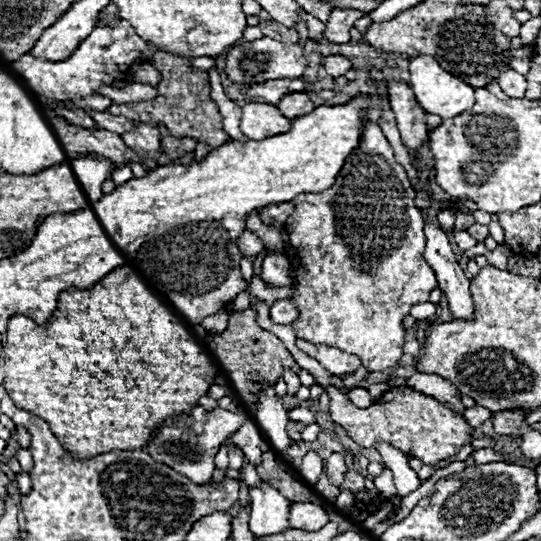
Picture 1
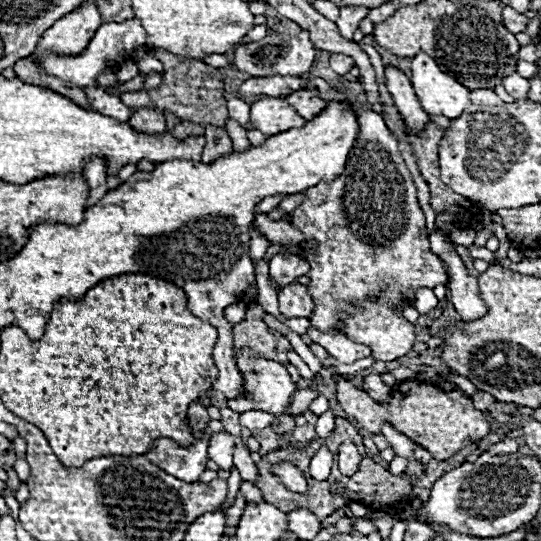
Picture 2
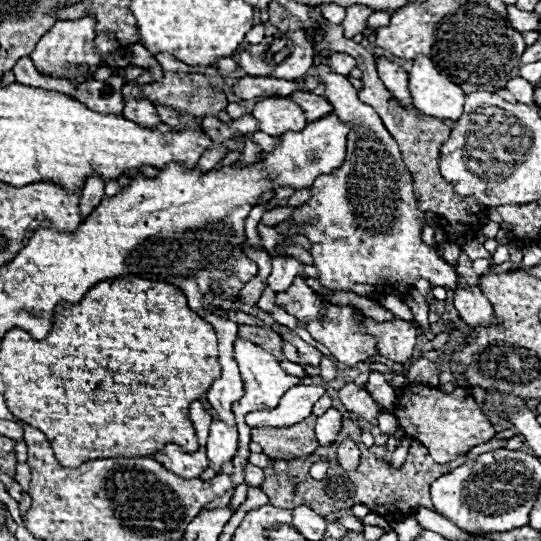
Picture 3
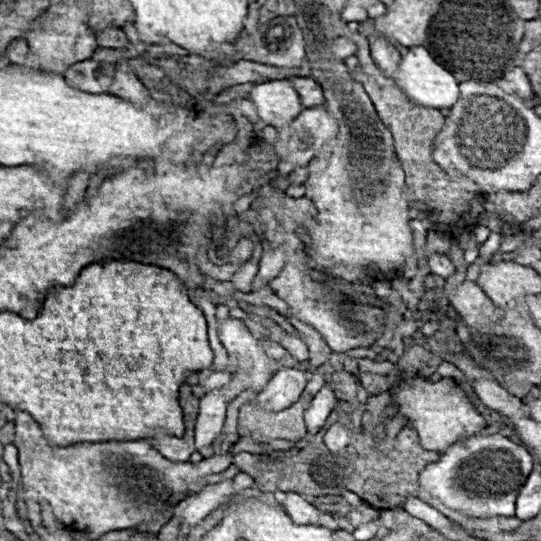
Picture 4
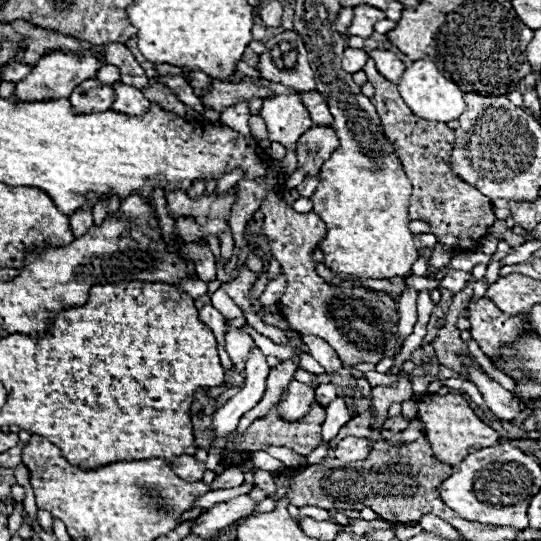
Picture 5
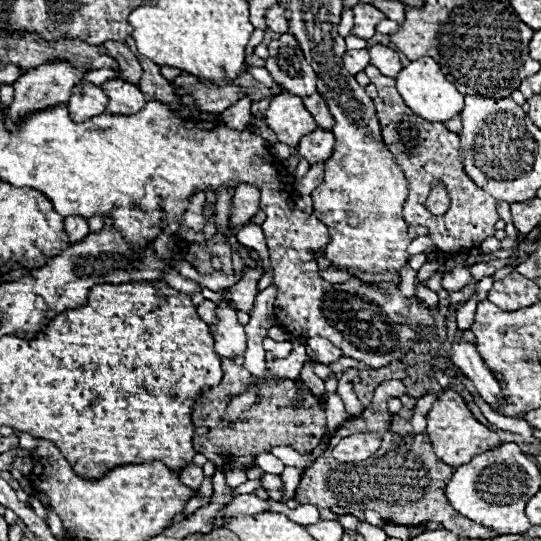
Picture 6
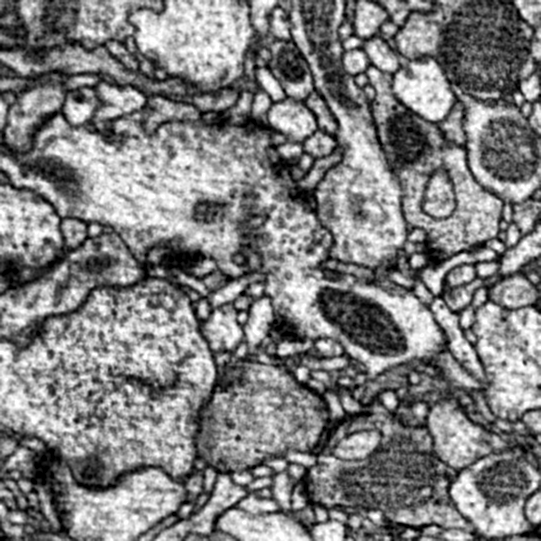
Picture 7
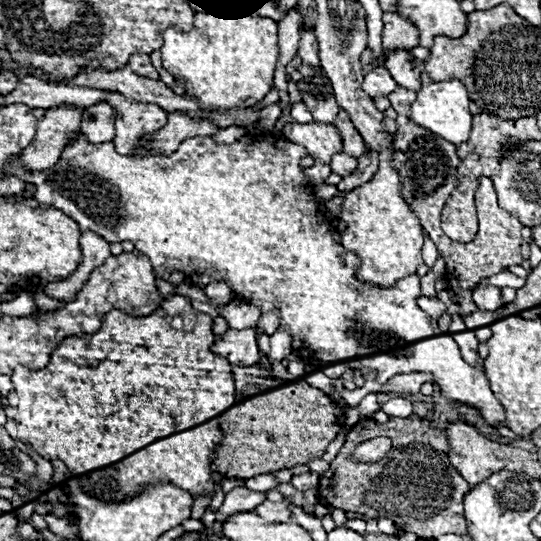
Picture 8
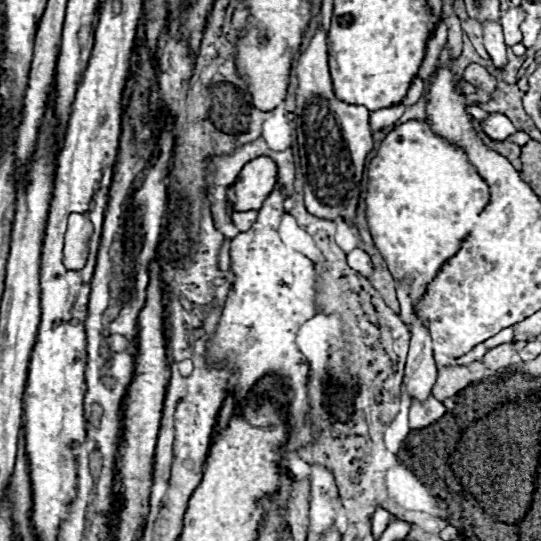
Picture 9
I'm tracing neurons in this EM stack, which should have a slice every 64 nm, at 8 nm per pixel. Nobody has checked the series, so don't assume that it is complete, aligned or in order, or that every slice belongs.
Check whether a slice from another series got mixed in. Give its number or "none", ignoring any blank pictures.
9

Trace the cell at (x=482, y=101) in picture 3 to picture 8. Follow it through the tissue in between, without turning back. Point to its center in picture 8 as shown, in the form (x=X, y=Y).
(x=531, y=185)

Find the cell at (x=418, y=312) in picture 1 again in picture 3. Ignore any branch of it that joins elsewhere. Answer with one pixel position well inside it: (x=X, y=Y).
(x=423, y=286)

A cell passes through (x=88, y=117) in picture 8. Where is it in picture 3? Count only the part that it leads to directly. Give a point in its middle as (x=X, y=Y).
(x=100, y=96)

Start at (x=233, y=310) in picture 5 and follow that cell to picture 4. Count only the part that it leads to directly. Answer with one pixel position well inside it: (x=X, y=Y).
(x=265, y=296)

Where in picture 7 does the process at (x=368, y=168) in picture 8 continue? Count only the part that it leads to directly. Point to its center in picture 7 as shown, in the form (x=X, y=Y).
(x=321, y=166)

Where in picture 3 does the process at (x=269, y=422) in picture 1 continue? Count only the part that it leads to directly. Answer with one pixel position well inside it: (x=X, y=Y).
(x=265, y=382)

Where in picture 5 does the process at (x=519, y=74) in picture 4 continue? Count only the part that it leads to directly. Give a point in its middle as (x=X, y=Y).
(x=532, y=101)

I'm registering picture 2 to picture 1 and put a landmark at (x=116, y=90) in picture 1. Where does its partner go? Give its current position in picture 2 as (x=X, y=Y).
(x=126, y=82)

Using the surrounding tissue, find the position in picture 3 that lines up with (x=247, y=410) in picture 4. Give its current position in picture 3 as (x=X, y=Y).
(x=259, y=426)

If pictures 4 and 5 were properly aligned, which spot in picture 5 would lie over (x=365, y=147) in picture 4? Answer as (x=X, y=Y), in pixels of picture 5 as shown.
(x=372, y=161)

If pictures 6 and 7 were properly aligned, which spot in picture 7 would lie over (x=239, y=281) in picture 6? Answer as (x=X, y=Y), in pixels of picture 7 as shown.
(x=239, y=281)

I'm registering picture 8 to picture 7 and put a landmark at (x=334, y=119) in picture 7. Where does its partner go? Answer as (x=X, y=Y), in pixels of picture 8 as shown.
(x=358, y=140)

